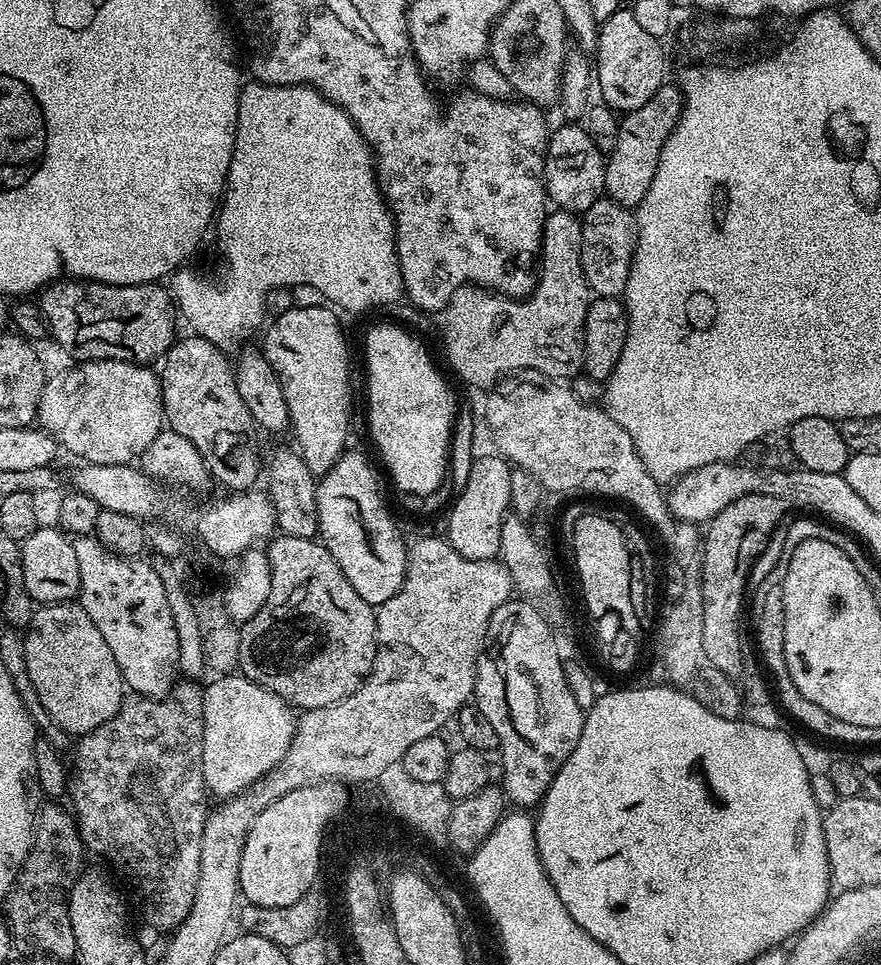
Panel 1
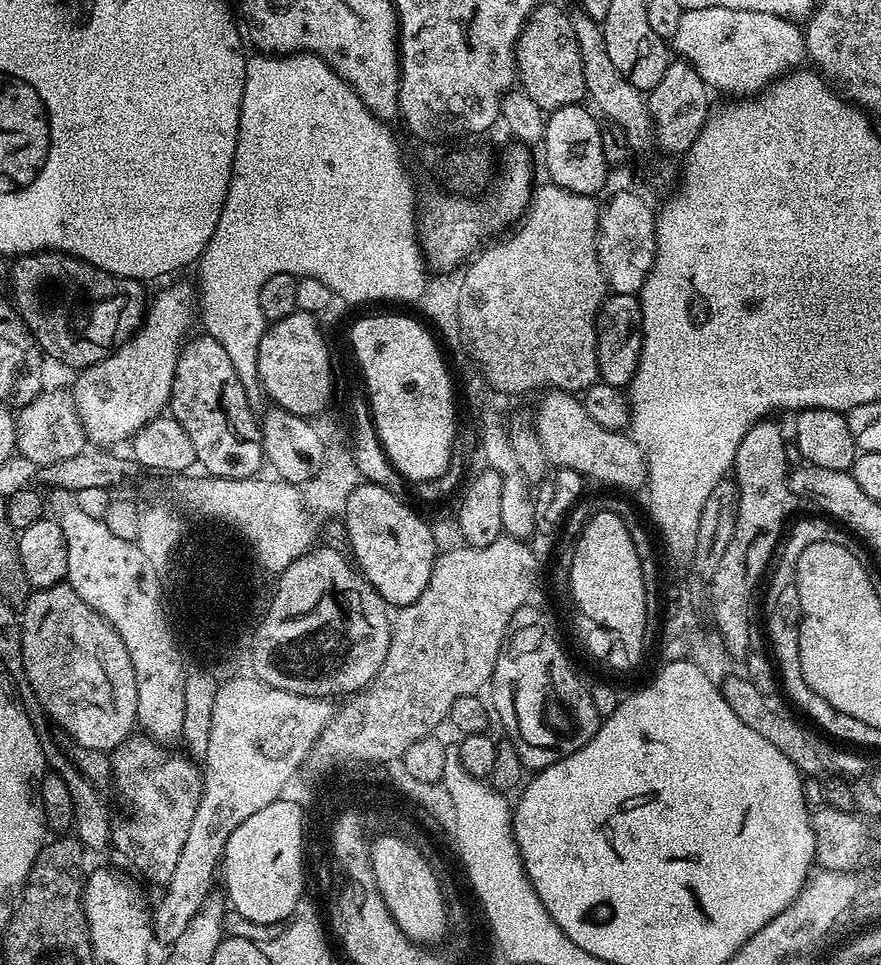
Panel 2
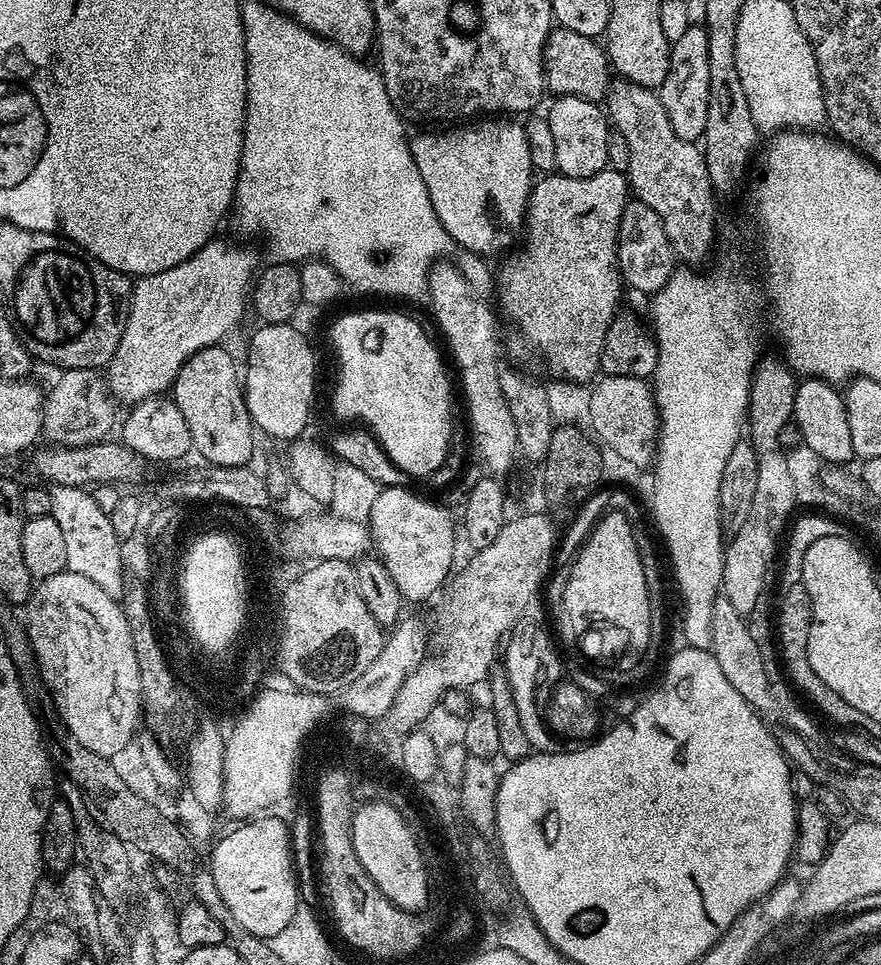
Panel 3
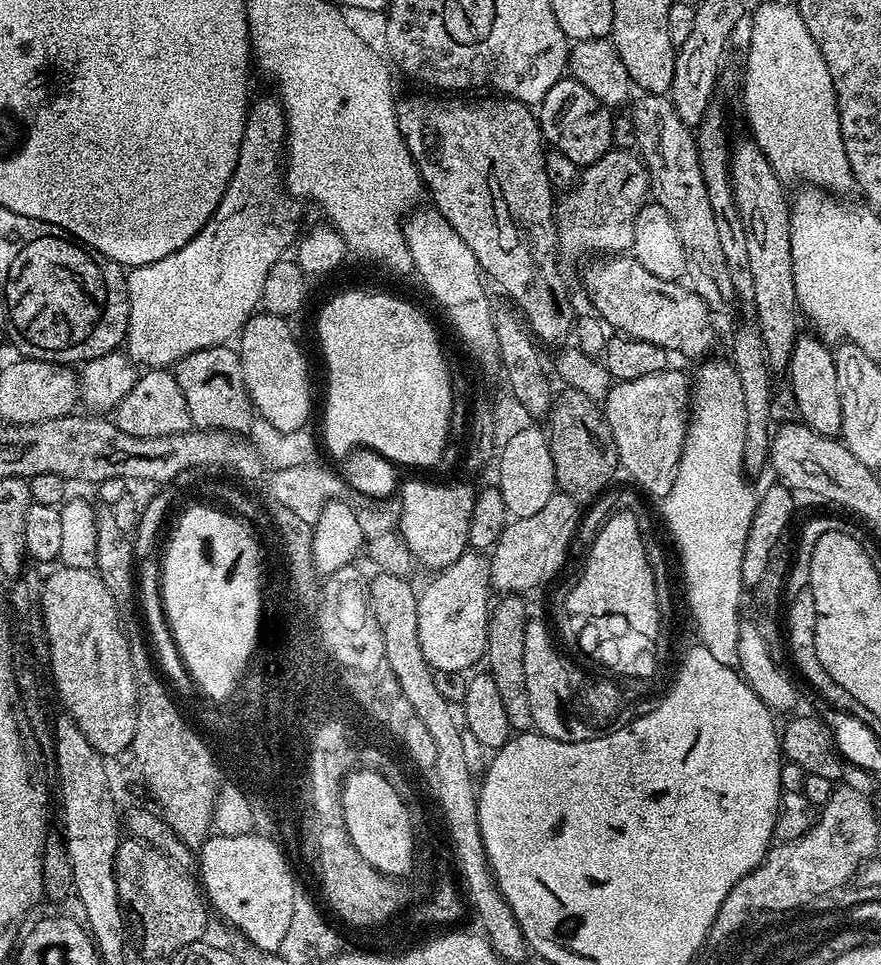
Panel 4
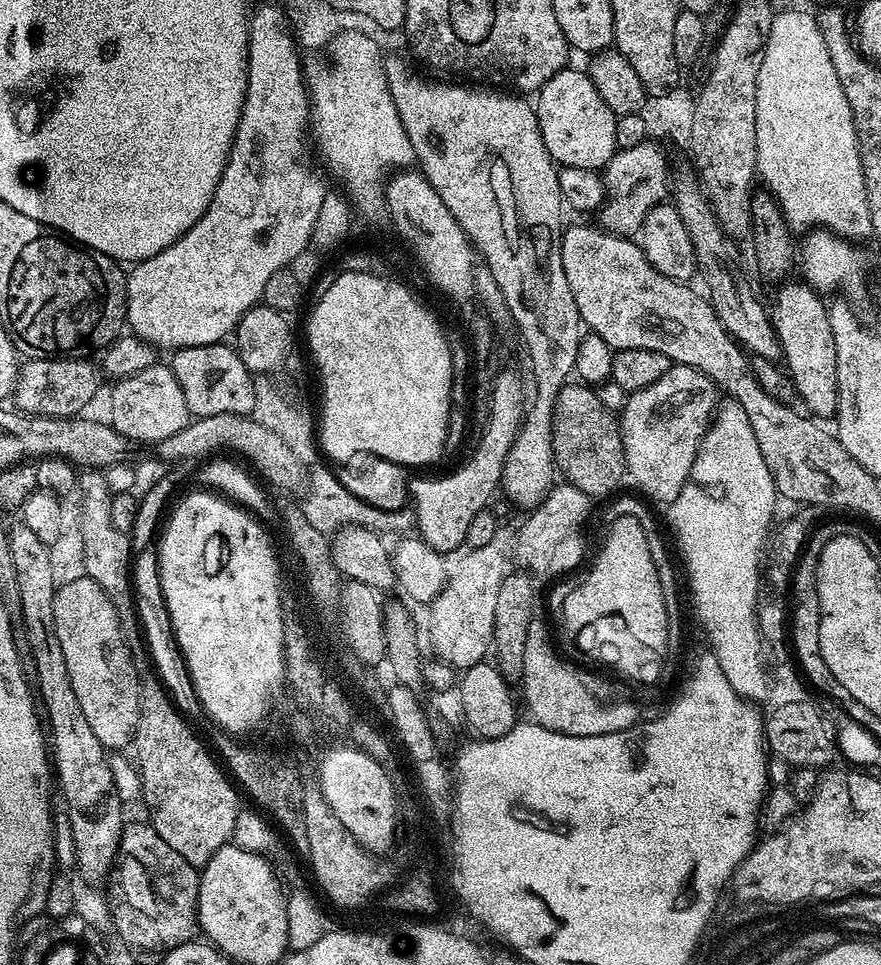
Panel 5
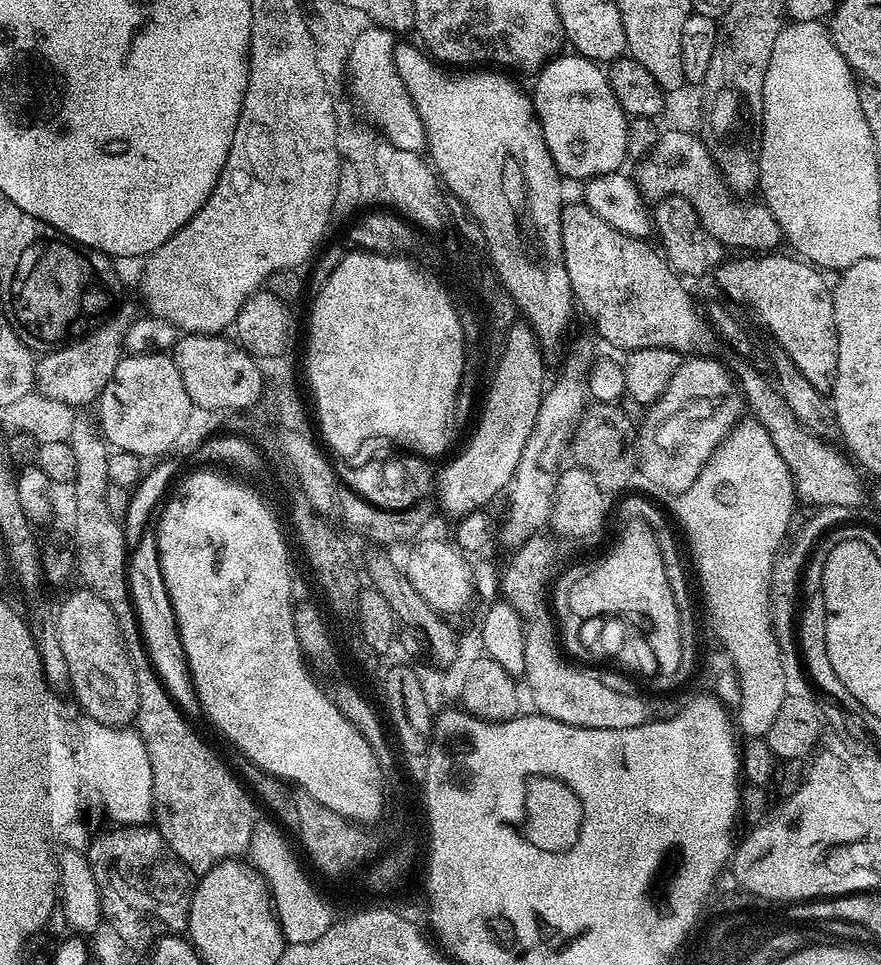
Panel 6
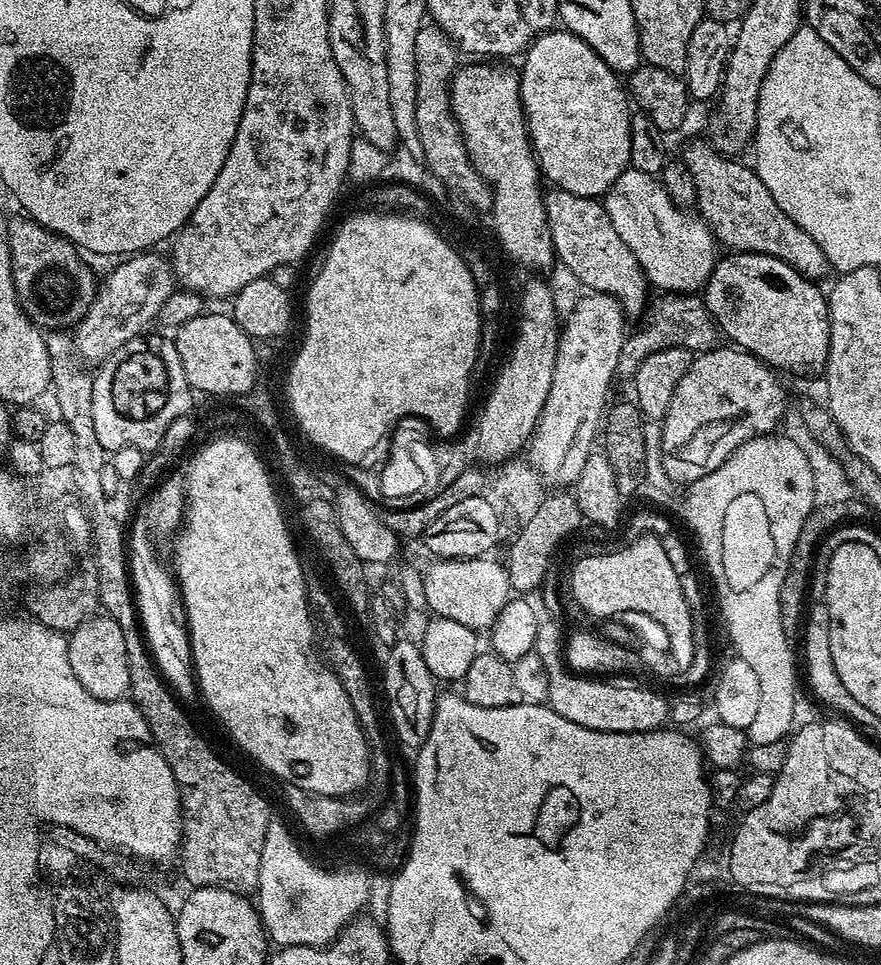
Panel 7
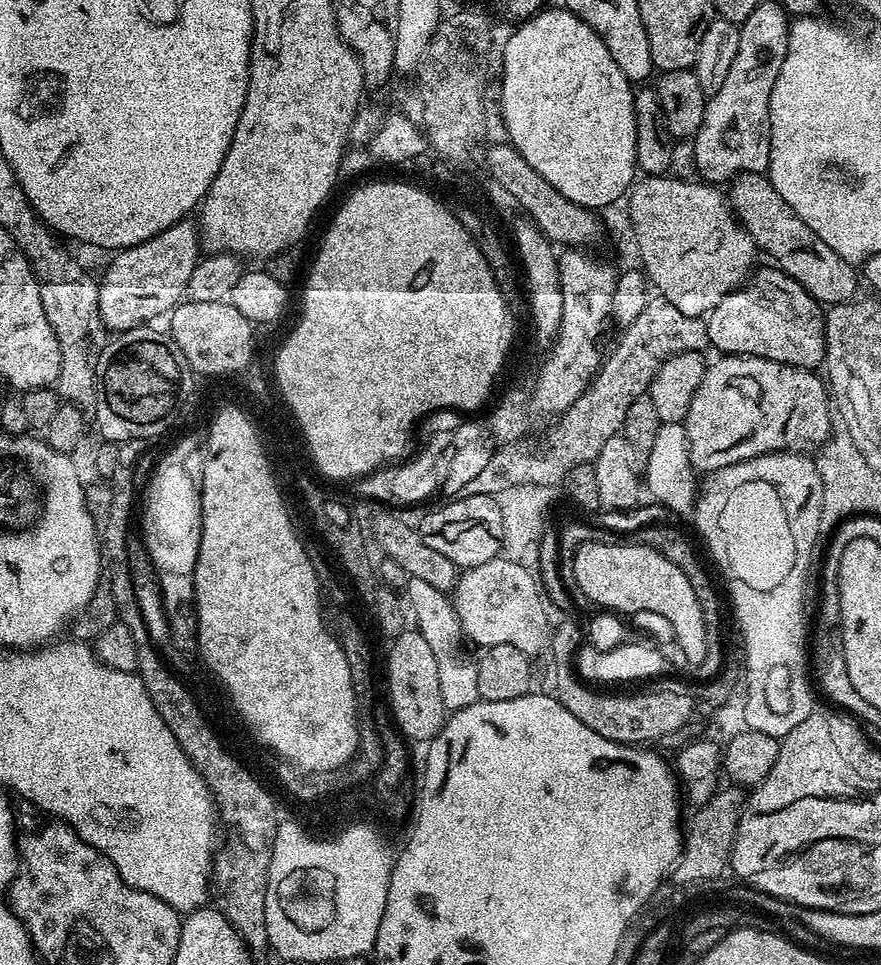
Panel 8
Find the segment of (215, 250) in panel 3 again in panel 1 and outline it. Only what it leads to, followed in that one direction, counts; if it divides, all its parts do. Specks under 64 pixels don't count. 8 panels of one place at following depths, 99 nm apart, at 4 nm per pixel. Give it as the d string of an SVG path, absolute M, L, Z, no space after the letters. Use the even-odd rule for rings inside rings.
M85 360L77 363L76 368L68 368L65 372L60 372L56 377L49 379L44 385L41 392L40 409L38 413L39 427L45 432L51 432L55 438L57 445L61 449L64 448L68 452L73 452L74 455L80 456L81 461L89 464L132 464L136 459L143 457L146 446L150 446L150 442L154 442L154 438L158 438L158 434L165 427L166 421L164 418L164 399L162 398L162 390L160 389L160 378L151 367L142 364L132 364L129 360Z

